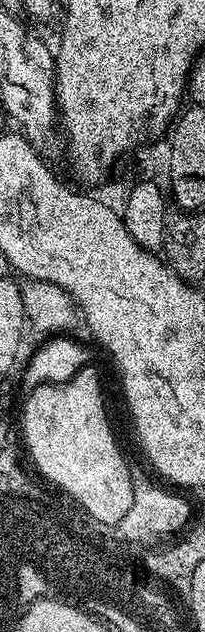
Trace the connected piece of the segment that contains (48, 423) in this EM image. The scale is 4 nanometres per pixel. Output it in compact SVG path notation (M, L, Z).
M89 364L67 382L44 383L31 389L21 405L26 410L28 446L34 450L34 459L42 466L42 471L50 474L51 479L58 481L65 490L74 490L75 496L82 498L84 508L99 520L116 524L126 515L126 506L130 506L134 485L127 455L116 448L112 418L108 406L106 410L106 398L102 395L102 378L93 368Z

